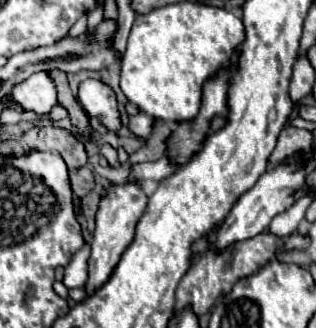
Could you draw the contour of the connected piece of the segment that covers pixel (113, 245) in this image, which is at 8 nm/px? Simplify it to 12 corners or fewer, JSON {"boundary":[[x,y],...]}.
{"boundary":[[138,183],[102,197],[90,245],[86,297],[132,243],[148,197]]}

